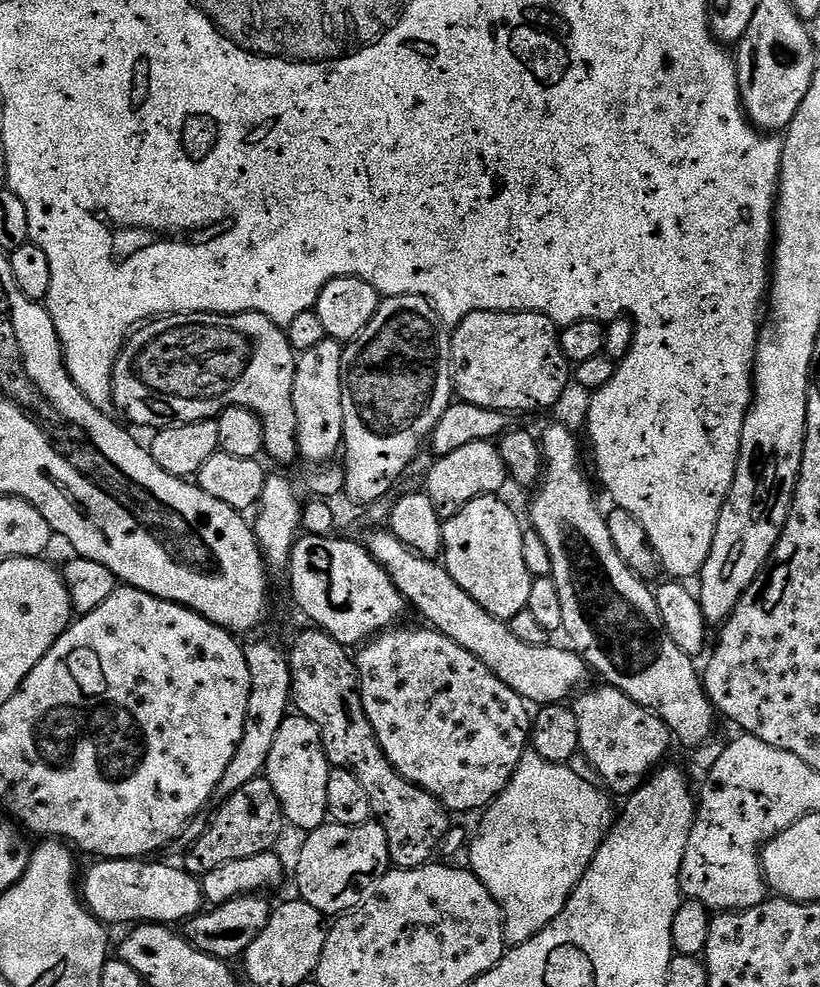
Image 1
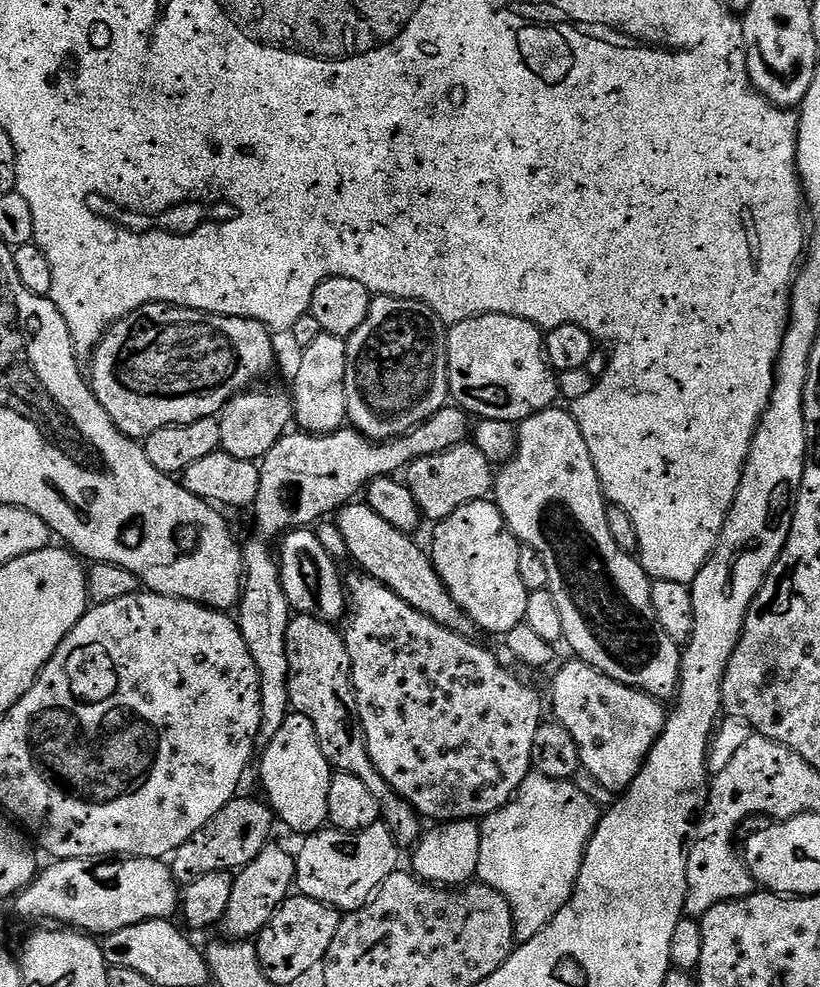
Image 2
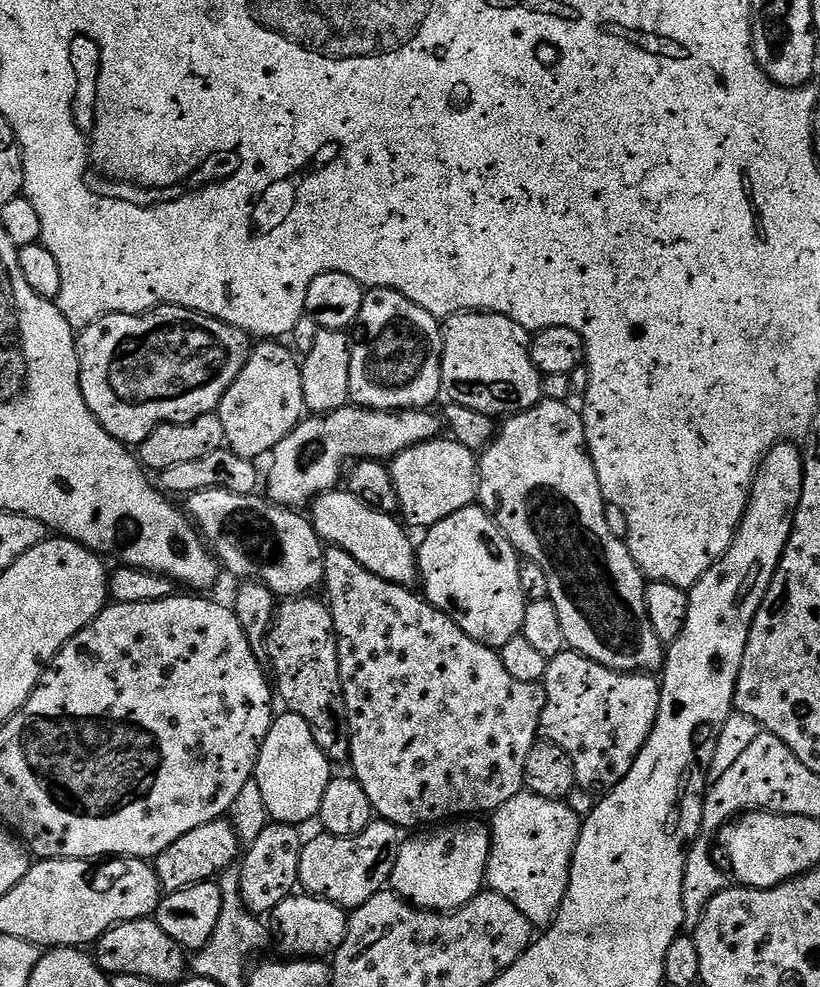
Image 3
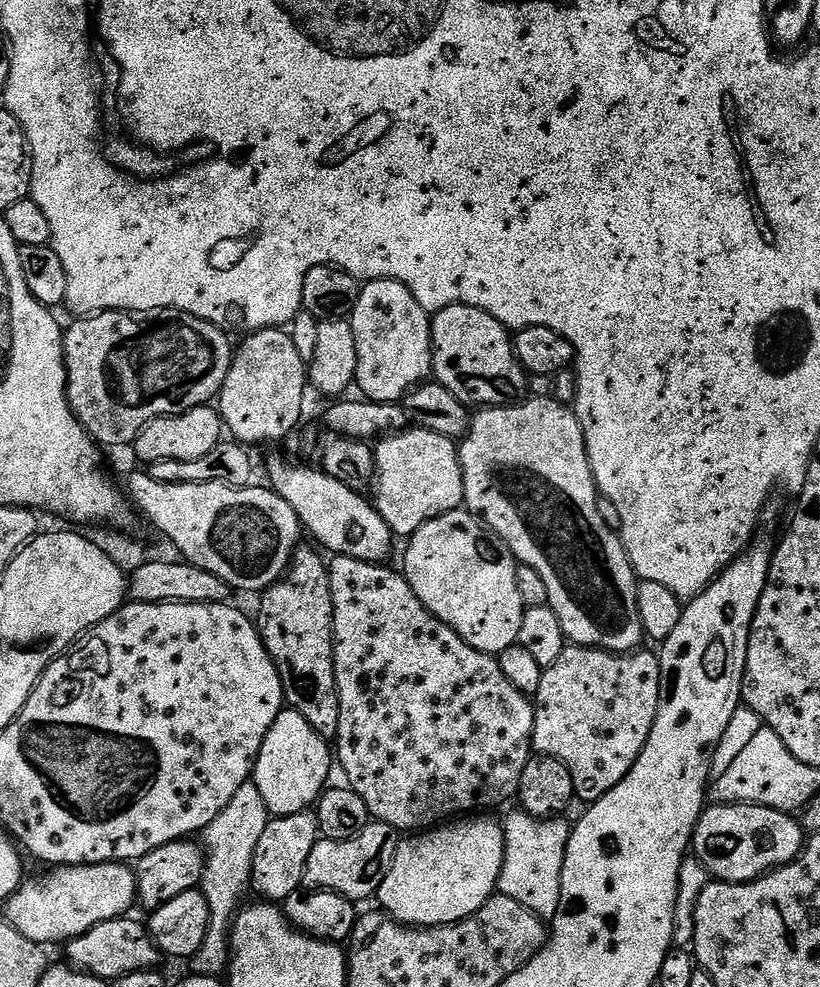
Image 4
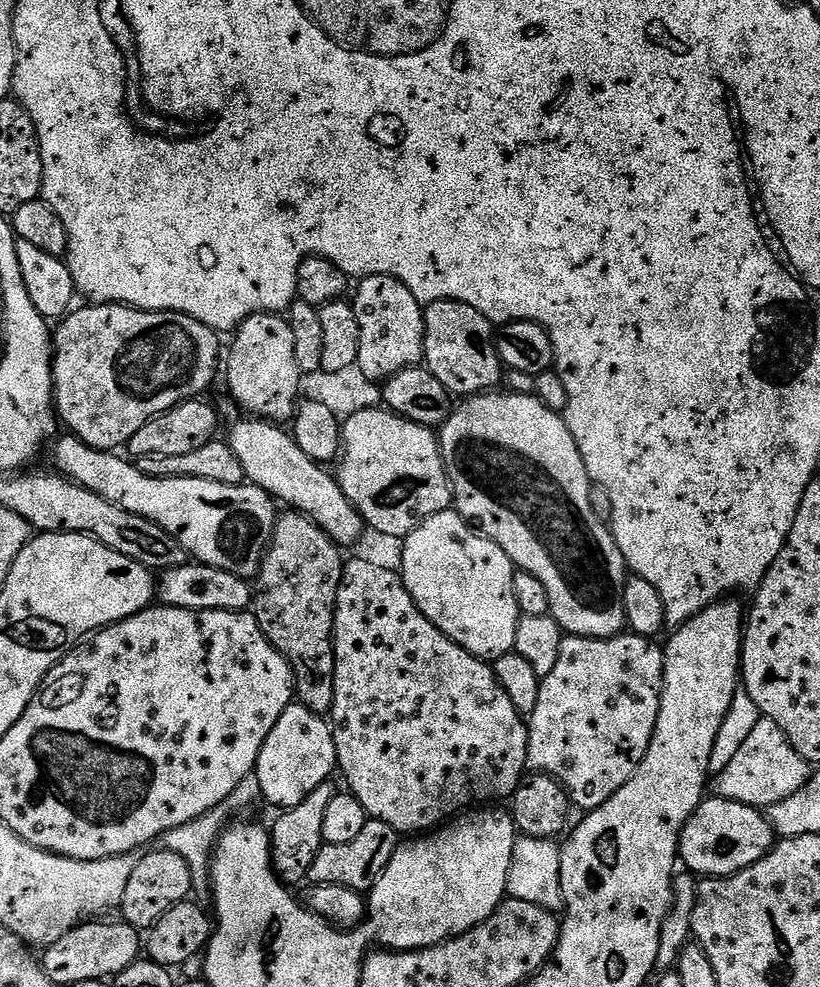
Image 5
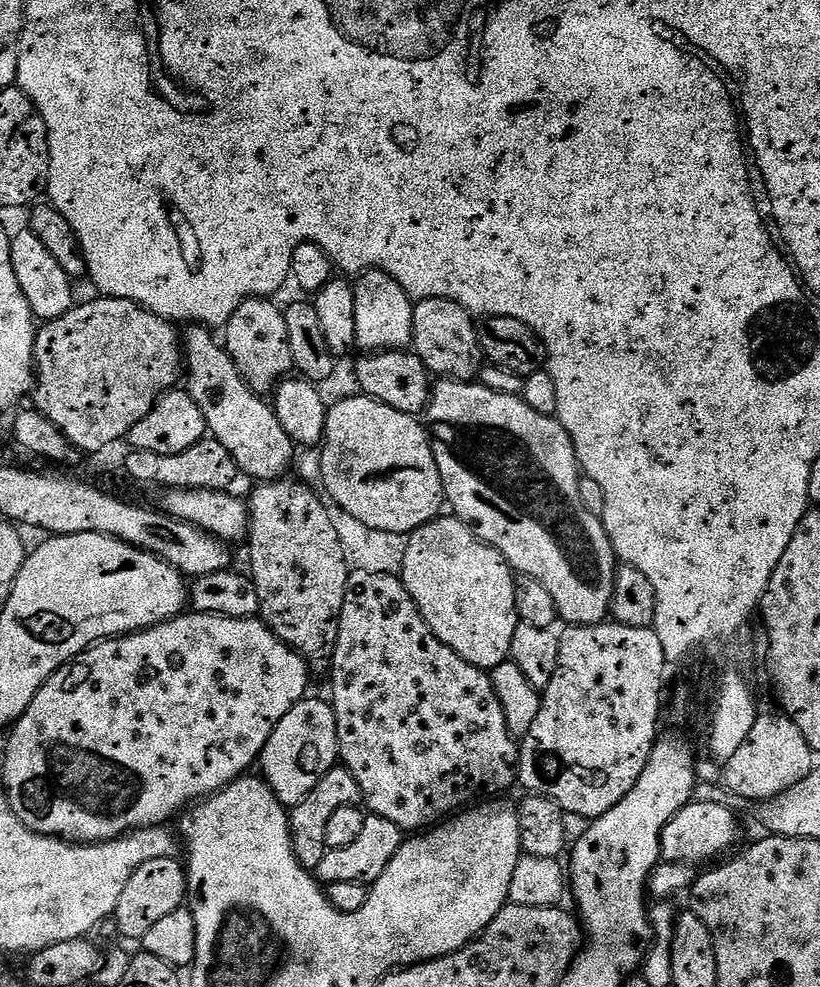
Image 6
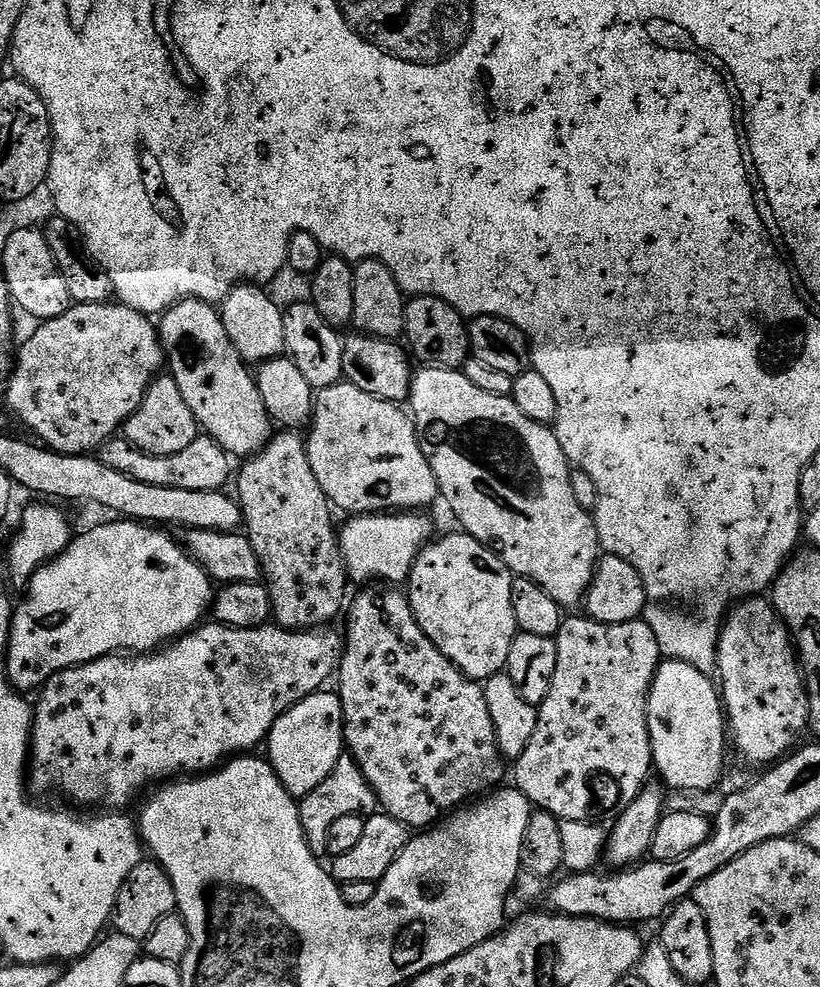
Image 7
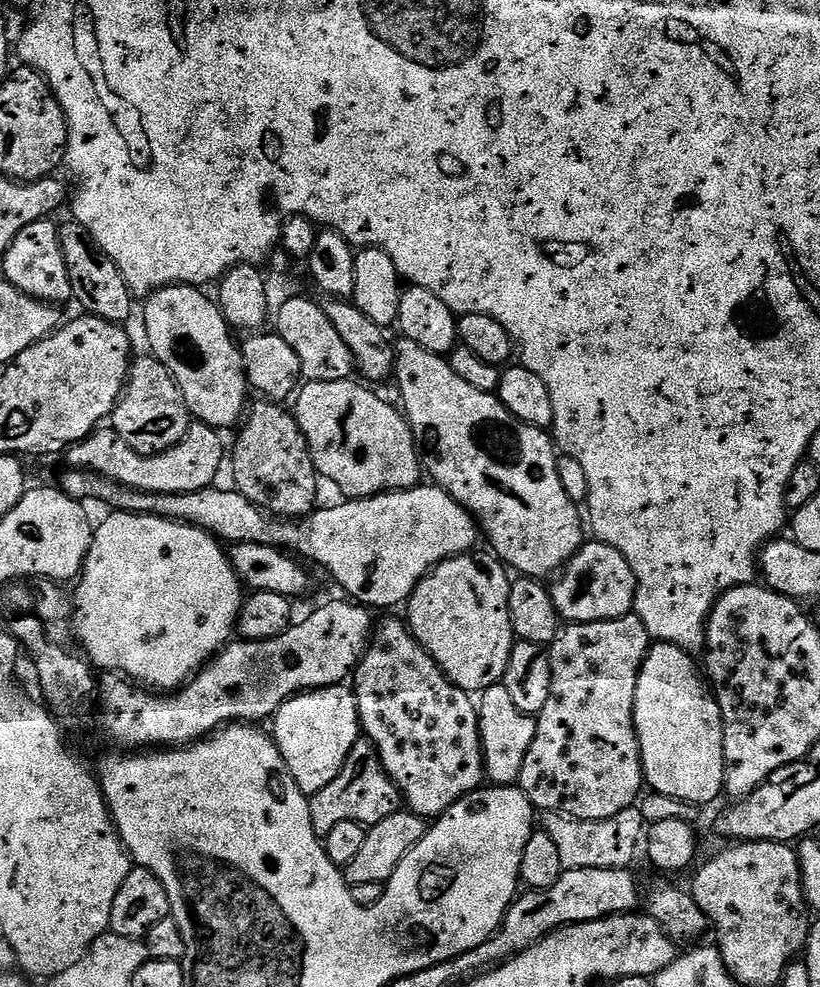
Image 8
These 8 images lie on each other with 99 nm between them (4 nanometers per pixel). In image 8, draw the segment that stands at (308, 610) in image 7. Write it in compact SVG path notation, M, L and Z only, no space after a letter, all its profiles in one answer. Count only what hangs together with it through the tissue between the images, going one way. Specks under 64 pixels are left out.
M263 398L257 401L247 409L238 428L240 437L230 448L231 483L235 491L273 516L303 518L318 504L318 473L308 449L308 439L302 434L295 415L284 409L287 407Z

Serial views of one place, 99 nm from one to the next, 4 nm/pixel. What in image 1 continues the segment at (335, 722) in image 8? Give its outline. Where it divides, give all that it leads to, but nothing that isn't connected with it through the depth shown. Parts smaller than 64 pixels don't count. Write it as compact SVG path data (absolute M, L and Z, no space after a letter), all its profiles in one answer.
M290 714L282 722L282 730L278 730L278 738L274 738L274 747L270 750L266 778L270 786L274 786L274 794L278 794L278 800L284 810L285 821L296 828L301 828L301 833L307 834L321 828L329 819L328 803L326 802L326 786L328 785L328 773L330 765L328 756L324 753L324 740L320 736L320 727L313 720L307 720L305 716Z

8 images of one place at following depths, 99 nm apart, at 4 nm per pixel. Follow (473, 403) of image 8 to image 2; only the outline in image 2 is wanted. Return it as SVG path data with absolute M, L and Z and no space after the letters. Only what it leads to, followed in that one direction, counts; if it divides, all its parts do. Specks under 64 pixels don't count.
M553 406L534 414L530 418L519 421L516 438L516 452L507 464L503 465L494 476L494 503L500 508L500 513L508 523L508 528L514 533L517 540L526 546L534 546L538 554L542 554L542 562L546 562L548 575L548 592L554 594L554 602L558 602L558 611L562 614L563 643L573 648L575 655L586 661L590 667L596 668L602 674L614 678L631 688L642 690L646 694L656 697L661 702L668 702L675 697L676 687L680 685L680 657L681 645L675 644L662 630L658 618L654 614L654 602L650 602L652 580L644 572L639 559L631 551L622 549L618 542L614 542L614 534L610 532L607 522L607 508L609 503L604 499L604 491L598 478L598 470L594 470L594 458L590 458L590 446L586 446L586 438L582 438L582 430L578 430L578 422L571 411Z

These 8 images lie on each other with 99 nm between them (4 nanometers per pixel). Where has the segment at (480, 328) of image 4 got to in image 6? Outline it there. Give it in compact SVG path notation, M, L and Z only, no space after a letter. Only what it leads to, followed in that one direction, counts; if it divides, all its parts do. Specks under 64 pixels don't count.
M430 298L415 301L412 317L414 330L411 347L433 377L468 382L480 372L485 363L484 351L478 342L478 324L471 312L458 306L458 302Z

